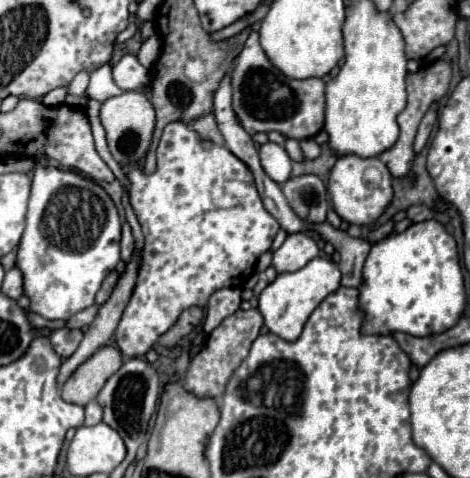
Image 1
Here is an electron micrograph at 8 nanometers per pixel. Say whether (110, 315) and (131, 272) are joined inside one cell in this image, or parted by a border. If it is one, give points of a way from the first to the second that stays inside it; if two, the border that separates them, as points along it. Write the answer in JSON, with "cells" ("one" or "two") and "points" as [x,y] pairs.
{"cells":"one","points":[[123,295]]}

